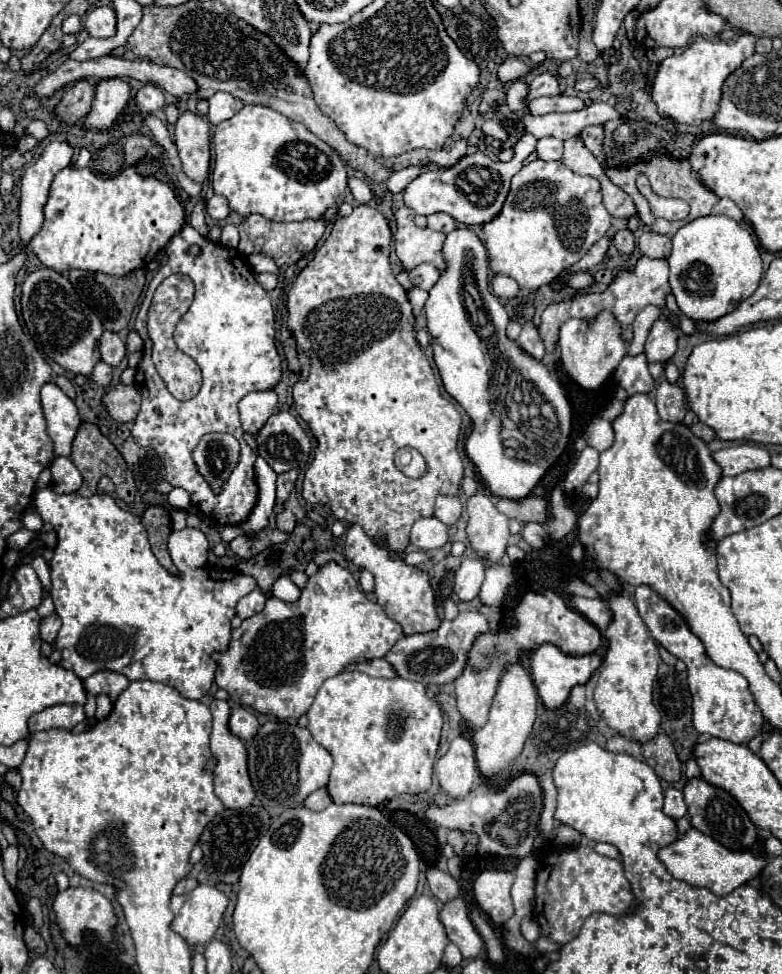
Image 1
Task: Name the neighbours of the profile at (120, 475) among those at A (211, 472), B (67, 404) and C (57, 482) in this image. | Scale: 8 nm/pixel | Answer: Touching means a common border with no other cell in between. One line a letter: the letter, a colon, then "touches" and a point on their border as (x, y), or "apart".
A: apart
B: touches (73, 438)
C: touches (79, 472)

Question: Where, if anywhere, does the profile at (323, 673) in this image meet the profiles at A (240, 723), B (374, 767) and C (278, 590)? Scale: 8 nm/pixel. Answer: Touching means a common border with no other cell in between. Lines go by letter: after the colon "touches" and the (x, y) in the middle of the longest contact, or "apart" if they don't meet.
A: touches (245, 706)
B: touches (320, 687)
C: touches (287, 601)

